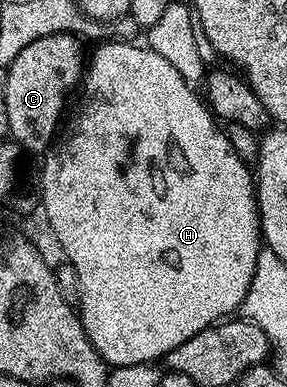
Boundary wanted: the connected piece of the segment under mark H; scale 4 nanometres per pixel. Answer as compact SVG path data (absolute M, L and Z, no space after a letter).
M105 42L97 51L90 53L87 58L87 69L83 79L83 85L80 87L81 107L77 110L77 115L73 118L73 123L69 126L69 131L44 155L45 163L41 166L41 202L45 205L45 218L49 221L49 226L53 229L53 234L57 237L57 242L61 245L61 250L65 253L64 261L74 266L75 272L78 273L78 284L80 298L79 317L85 334L89 338L90 344L97 349L98 354L110 367L118 367L125 365L139 365L141 363L156 363L158 360L164 359L167 352L171 352L171 348L179 348L179 344L183 344L183 340L191 340L191 336L195 336L199 332L203 332L208 326L212 326L222 320L228 319L232 310L237 310L245 302L245 297L251 294L254 289L254 278L257 270L257 260L261 256L263 249L263 239L261 237L261 213L257 211L257 187L255 185L255 174L251 169L250 163L241 159L235 148L232 147L228 140L226 131L219 125L218 119L212 110L203 101L202 95L197 94L196 89L192 85L185 82L183 76L179 74L165 60L159 56L158 52L146 48L144 45L132 46L129 42Z

